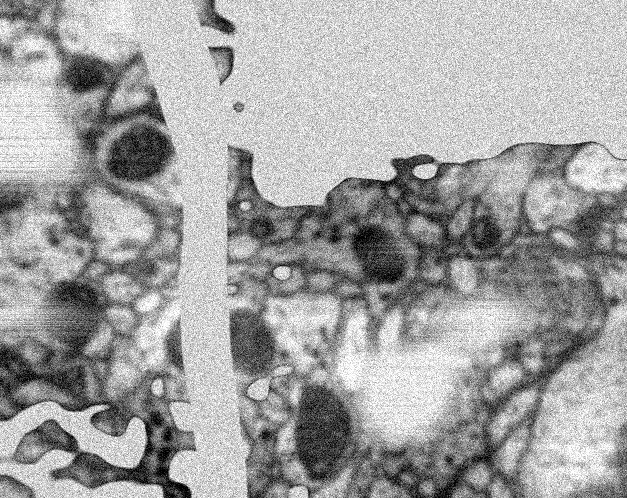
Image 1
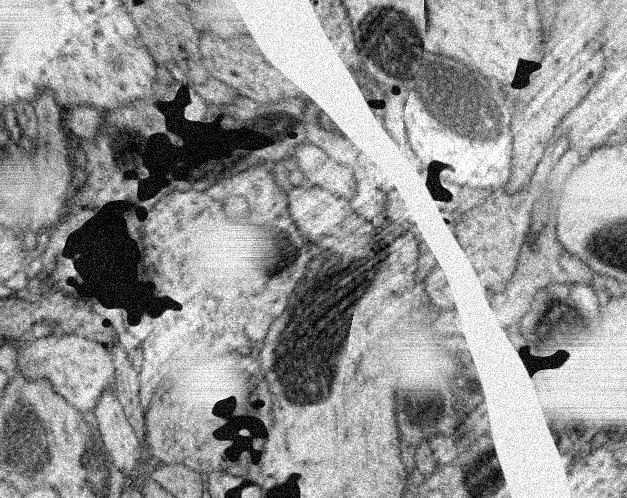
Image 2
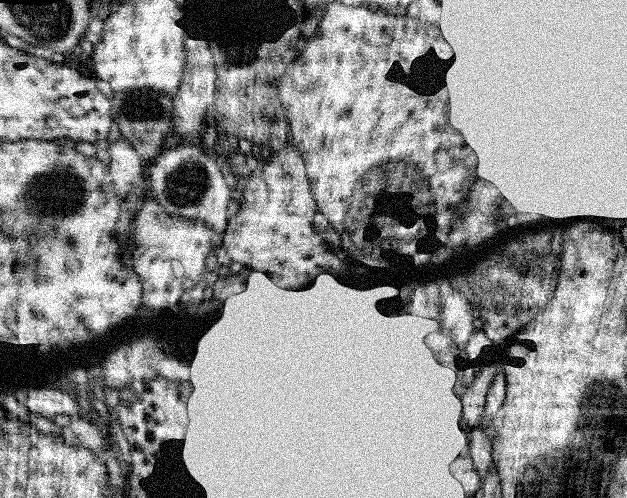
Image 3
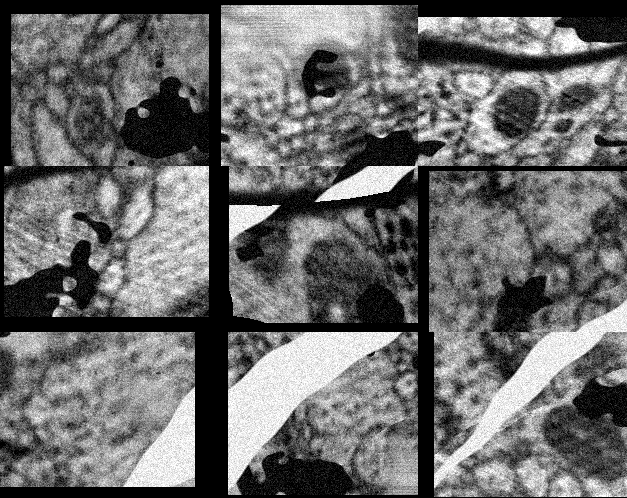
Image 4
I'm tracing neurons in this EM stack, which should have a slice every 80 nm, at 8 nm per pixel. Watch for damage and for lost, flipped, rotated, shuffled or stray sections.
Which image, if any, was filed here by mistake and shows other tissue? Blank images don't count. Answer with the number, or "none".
2

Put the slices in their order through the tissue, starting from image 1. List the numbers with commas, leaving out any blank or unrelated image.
1, 3, 4

